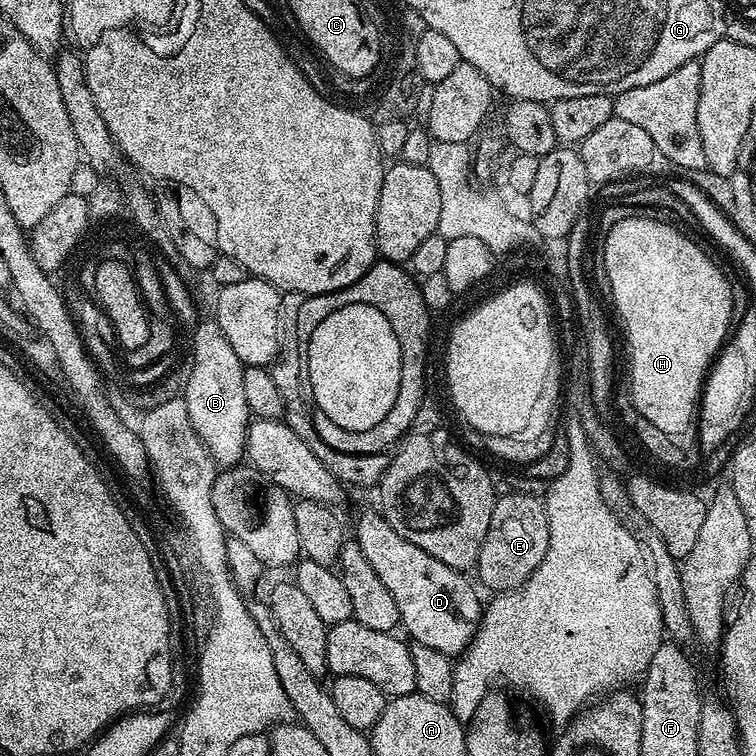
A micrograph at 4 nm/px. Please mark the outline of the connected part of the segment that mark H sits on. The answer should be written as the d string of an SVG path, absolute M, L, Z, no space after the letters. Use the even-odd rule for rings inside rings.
M635 218L618 222L603 237L604 272L628 331L626 352L632 368L632 404L641 417L667 436L683 436L686 429L693 427L705 377L730 336L732 284L692 239L689 233L665 222Z

